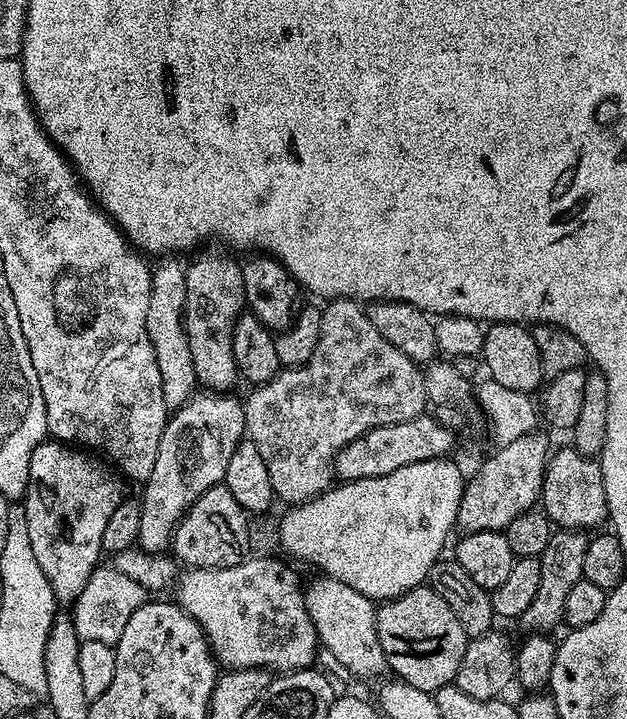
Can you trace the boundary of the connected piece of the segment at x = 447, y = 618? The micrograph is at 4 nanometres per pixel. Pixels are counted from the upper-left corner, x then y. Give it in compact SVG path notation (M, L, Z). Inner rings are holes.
M431 586L412 588L406 594L397 596L395 600L383 601L376 610L376 629L387 667L393 668L396 671L393 673L405 684L435 694L440 688L445 688L447 684L455 681L470 637L462 630L458 618L454 618L454 610L450 610L450 606L442 602L440 595Z

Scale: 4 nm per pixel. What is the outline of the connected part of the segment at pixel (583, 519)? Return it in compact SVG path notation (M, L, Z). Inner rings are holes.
M565 446L561 452L553 451L548 458L539 503L549 520L560 530L589 530L588 528L594 527L595 524L605 523L608 520L608 503L599 459L583 456L571 446Z

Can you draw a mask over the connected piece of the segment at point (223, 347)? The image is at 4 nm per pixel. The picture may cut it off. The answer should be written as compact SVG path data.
M227 251L204 252L201 256L193 255L192 261L187 261L186 274L186 306L184 307L184 329L186 338L190 342L190 358L194 358L194 370L197 381L208 390L228 390L232 383L237 383L238 373L234 360L234 346L232 345L232 331L236 325L237 316L245 311L243 288L243 270L241 261L236 261Z

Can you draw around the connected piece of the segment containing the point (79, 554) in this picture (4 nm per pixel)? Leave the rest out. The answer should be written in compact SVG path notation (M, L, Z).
M63 442L39 444L30 458L28 489L22 501L26 510L26 527L30 529L30 546L34 550L34 558L38 558L38 566L42 566L42 574L46 574L46 582L50 582L50 590L54 590L54 598L60 606L68 606L76 601L91 575L98 569L106 522L126 498L126 492L120 485L121 477L107 463L104 465L99 462L104 463L95 455Z

